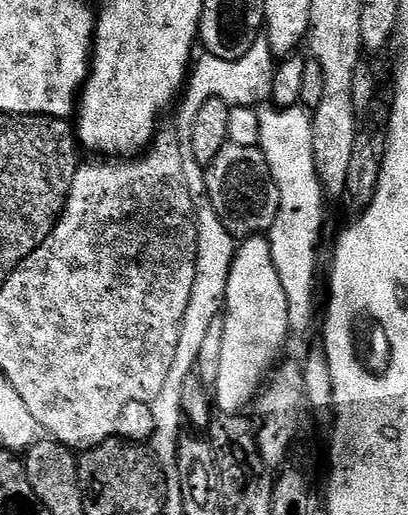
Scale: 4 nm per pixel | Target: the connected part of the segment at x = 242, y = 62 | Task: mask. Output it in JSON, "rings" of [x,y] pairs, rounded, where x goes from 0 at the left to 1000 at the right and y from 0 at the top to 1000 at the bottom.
{"rings":[[[640,78],[618,91],[603,107],[588,115],[559,117],[520,103],[498,103],[490,120],[483,118],[468,138],[451,186],[466,194],[480,194],[473,216],[490,219],[505,198],[515,194],[549,194],[564,206],[623,206],[647,196],[657,198],[667,188],[681,138],[681,120],[674,95],[659,80]]]}

